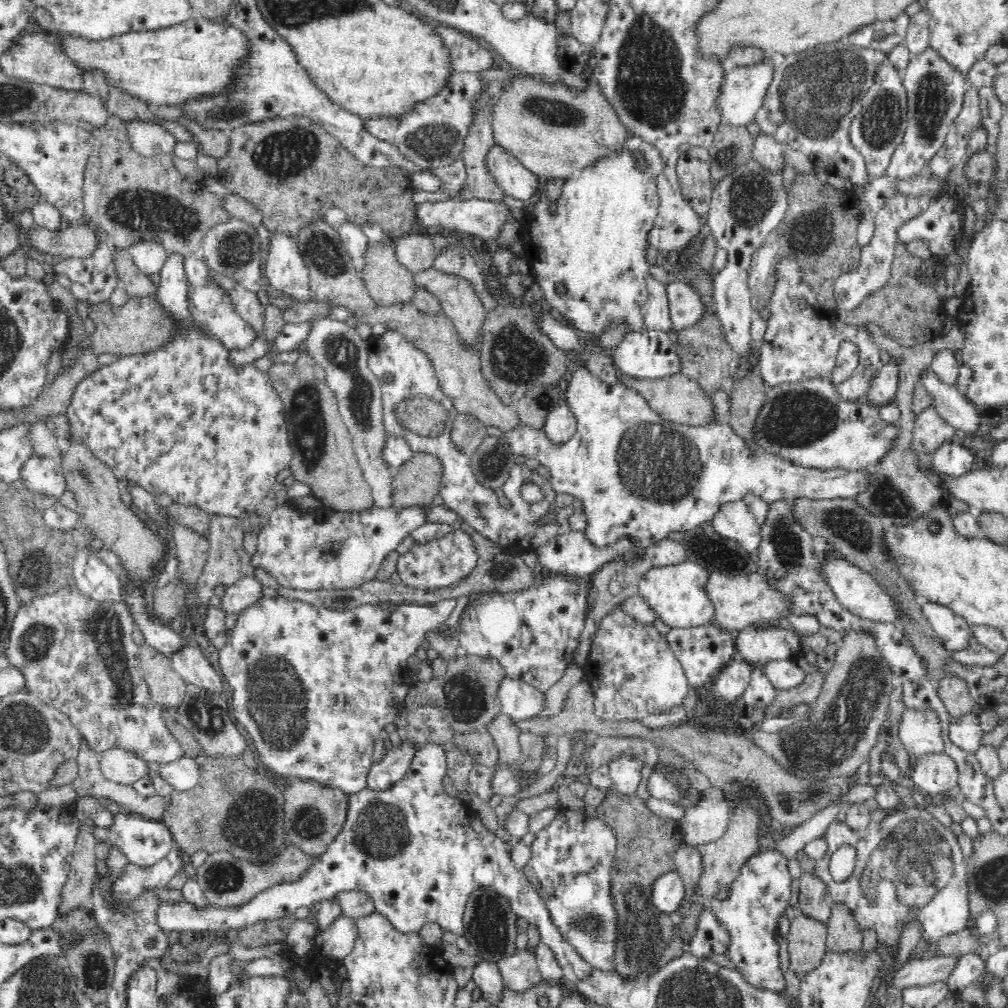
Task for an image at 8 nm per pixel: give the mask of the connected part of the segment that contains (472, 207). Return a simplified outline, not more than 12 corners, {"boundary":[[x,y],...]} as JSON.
{"boundary":[[470,200],[414,207],[414,227],[496,240],[508,206]]}

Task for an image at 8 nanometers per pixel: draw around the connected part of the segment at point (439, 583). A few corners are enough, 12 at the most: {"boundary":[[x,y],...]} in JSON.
{"boundary":[[454,527],[397,559],[405,585],[433,589],[466,577],[479,554]]}

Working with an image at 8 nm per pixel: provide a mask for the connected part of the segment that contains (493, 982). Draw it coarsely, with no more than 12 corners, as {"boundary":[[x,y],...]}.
{"boundary":[[481,960],[473,979],[481,998],[502,1002],[504,981],[496,963]]}

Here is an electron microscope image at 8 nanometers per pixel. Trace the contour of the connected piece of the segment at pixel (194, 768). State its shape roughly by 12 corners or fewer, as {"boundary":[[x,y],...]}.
{"boundary":[[184,754],[160,766],[161,778],[175,791],[198,783],[200,768]]}

